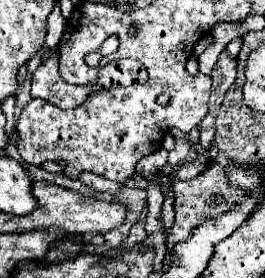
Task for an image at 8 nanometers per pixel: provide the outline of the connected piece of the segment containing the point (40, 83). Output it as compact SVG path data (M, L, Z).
M58 50L53 51L53 55L39 65L39 69L33 73L33 83L31 83L31 95L51 101L53 105L61 109L73 109L79 107L91 93L91 87L77 87L69 85L59 77L59 54Z

